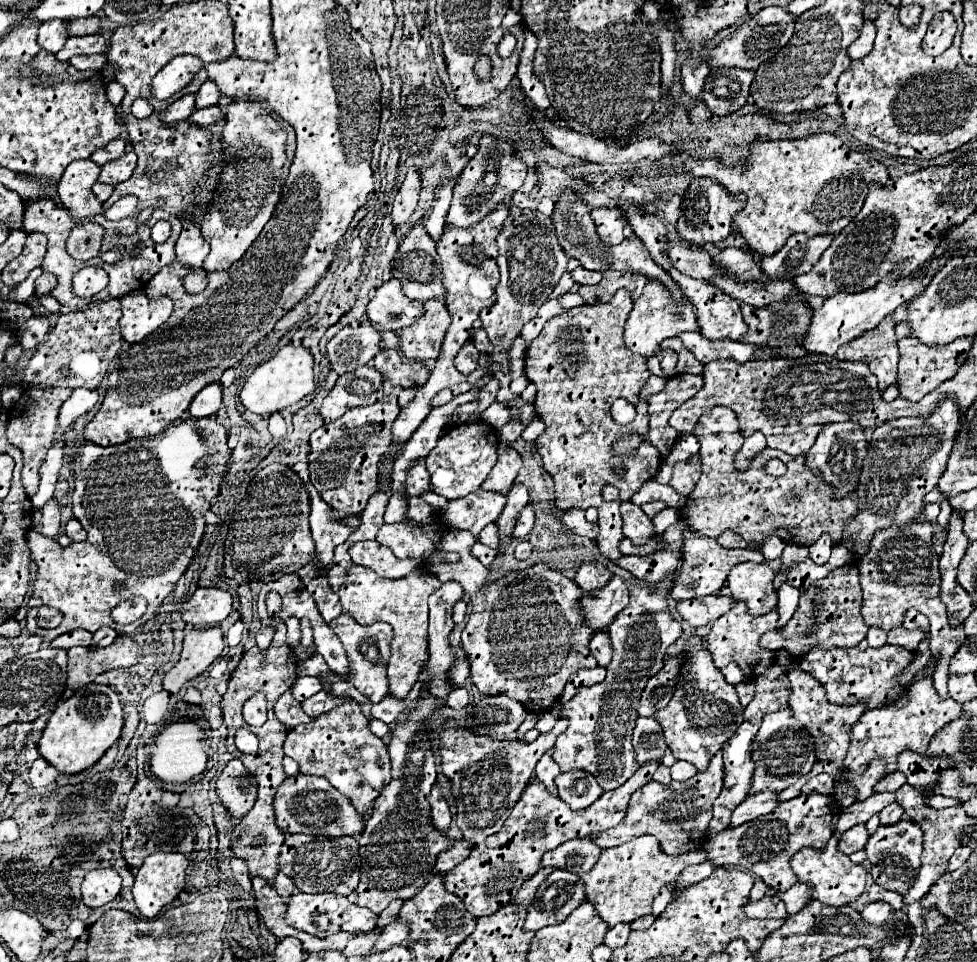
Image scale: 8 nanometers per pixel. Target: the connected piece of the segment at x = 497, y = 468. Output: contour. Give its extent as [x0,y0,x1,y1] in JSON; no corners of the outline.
[481,446,521,494]

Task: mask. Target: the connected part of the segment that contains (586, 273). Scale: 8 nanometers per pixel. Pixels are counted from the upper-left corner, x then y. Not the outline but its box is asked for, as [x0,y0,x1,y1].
[571,268,601,286]

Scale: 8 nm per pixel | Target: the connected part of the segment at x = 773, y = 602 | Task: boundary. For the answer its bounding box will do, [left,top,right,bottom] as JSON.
[727,562,777,616]

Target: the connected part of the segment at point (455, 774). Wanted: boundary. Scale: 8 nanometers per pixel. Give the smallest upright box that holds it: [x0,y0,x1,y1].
[439,718,567,844]

